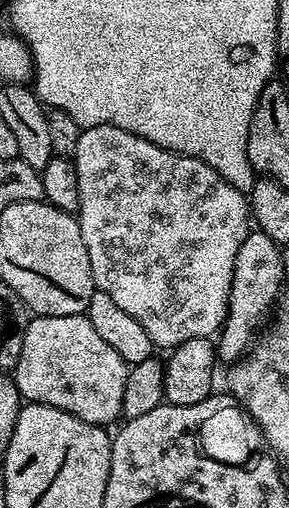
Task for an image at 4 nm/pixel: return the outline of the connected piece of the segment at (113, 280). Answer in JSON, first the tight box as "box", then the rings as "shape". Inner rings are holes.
{"box":[74,125,250,349],"shape":[[[114,125],[83,128],[78,137],[74,162],[78,173],[78,218],[82,229],[82,241],[86,241],[86,253],[90,253],[90,269],[94,273],[97,291],[108,294],[125,313],[130,313],[130,317],[134,317],[134,321],[138,321],[138,325],[142,325],[142,329],[150,333],[150,341],[157,348],[171,349],[194,337],[207,339],[215,336],[228,316],[228,298],[234,281],[236,254],[242,241],[250,233],[250,208],[245,192],[234,189],[234,185],[230,185],[230,181],[226,181],[217,171],[210,169],[210,165],[189,155],[179,155],[176,151],[162,149]]]}

